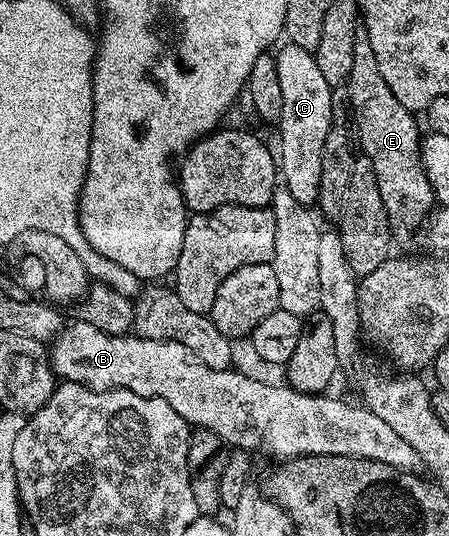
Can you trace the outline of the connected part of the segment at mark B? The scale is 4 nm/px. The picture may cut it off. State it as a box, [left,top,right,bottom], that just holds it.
[50,321,421,472]

